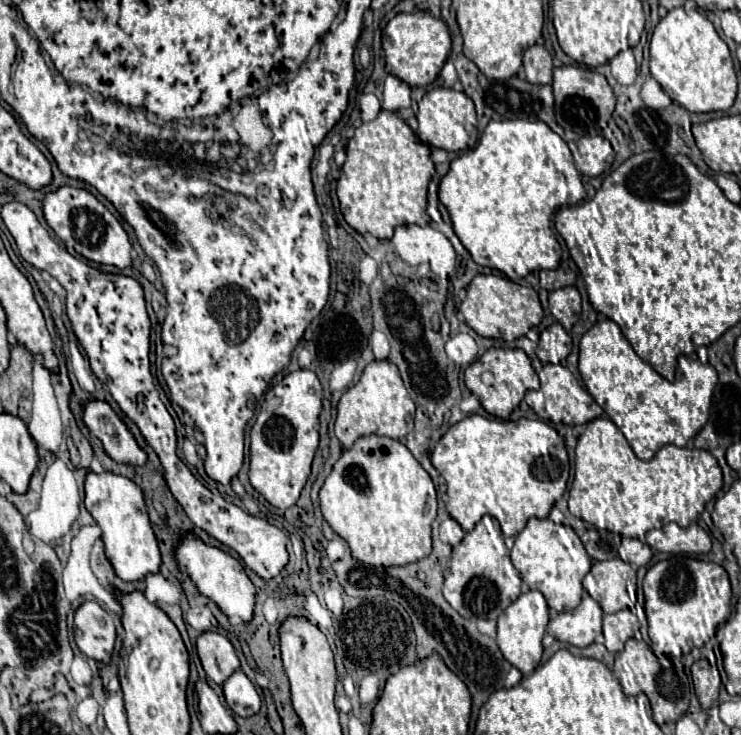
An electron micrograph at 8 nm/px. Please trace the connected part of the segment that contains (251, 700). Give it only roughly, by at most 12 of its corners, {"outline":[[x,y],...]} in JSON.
{"outline":[[243,671],[229,677],[223,693],[239,717],[253,717],[261,697]]}

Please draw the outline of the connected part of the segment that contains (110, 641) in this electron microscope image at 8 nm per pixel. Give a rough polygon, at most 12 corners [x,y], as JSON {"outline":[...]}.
{"outline":[[95,601],[75,613],[83,655],[109,663],[115,647],[111,615]]}

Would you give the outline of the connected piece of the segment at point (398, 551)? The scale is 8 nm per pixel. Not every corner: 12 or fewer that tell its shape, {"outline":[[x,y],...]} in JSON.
{"outline":[[363,435],[319,489],[369,565],[431,553],[437,491],[397,439]]}

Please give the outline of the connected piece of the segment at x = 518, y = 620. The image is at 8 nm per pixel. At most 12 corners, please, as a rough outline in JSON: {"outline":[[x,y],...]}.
{"outline":[[539,591],[519,595],[497,619],[503,657],[529,675],[549,623]]}

